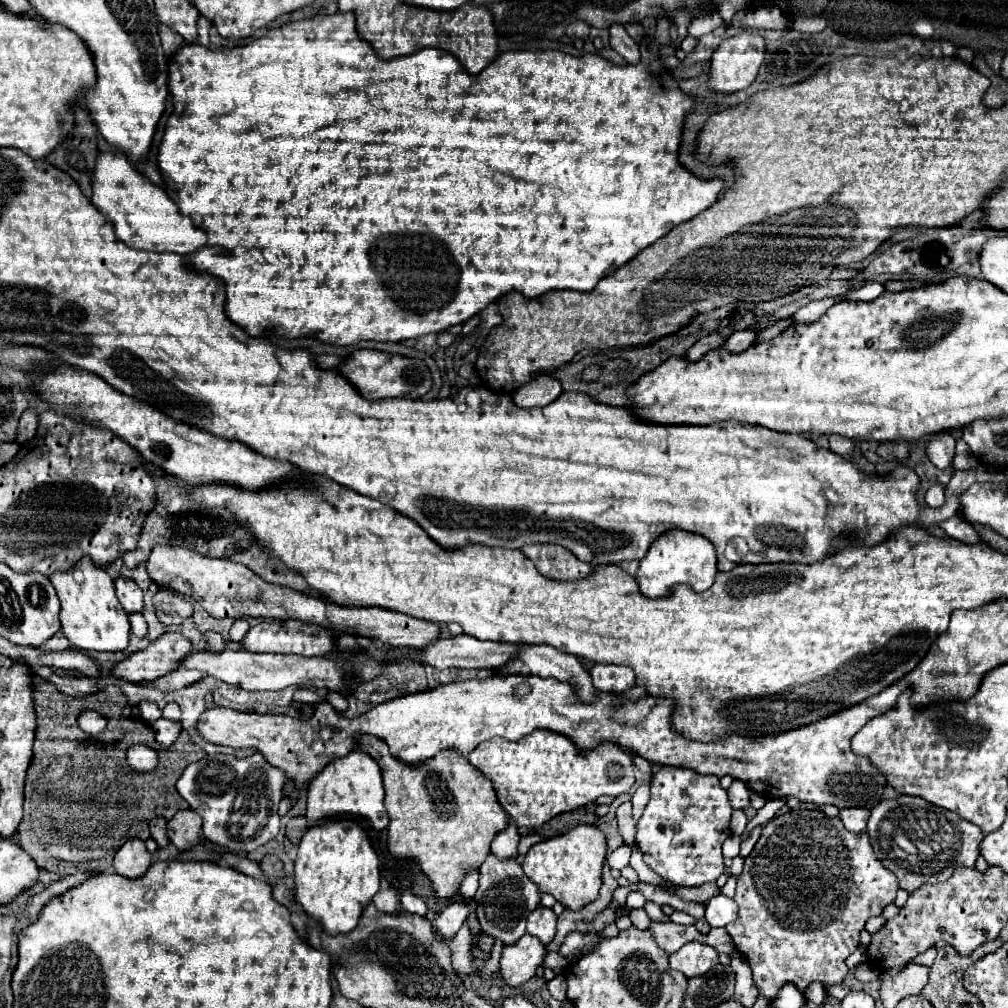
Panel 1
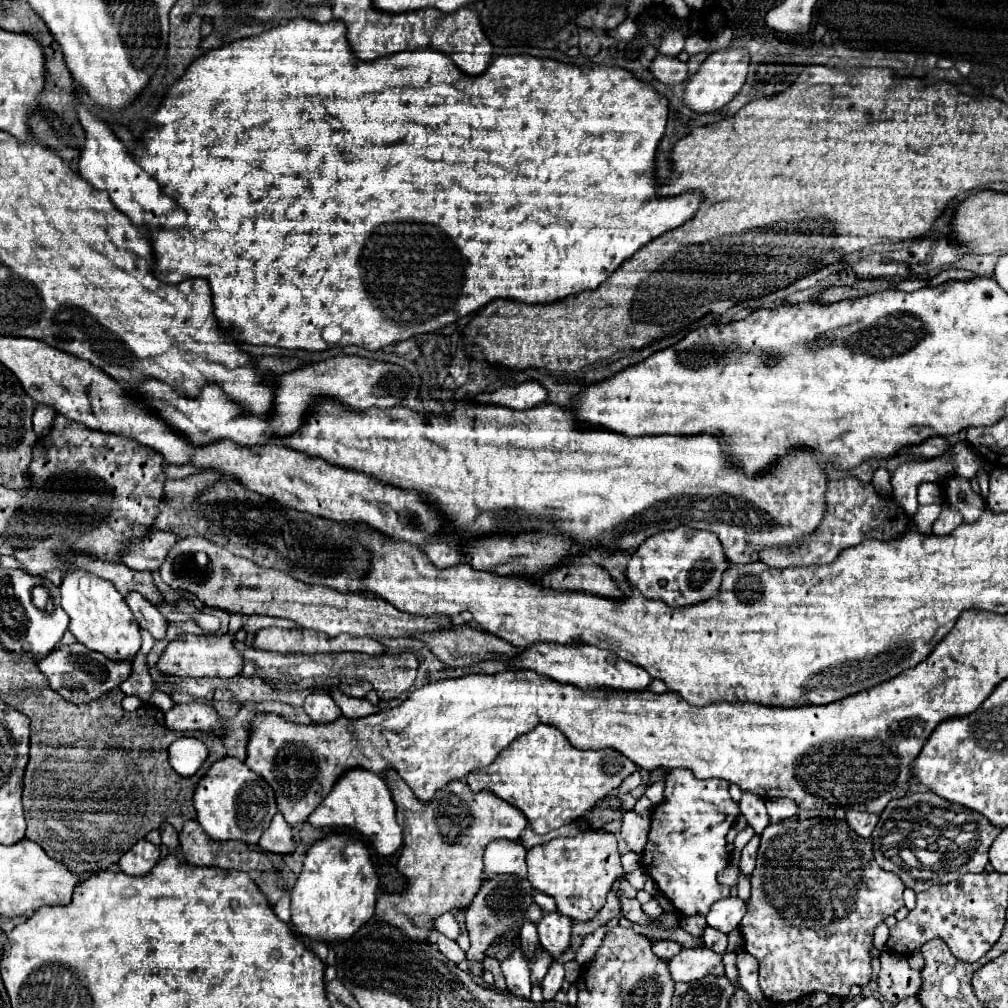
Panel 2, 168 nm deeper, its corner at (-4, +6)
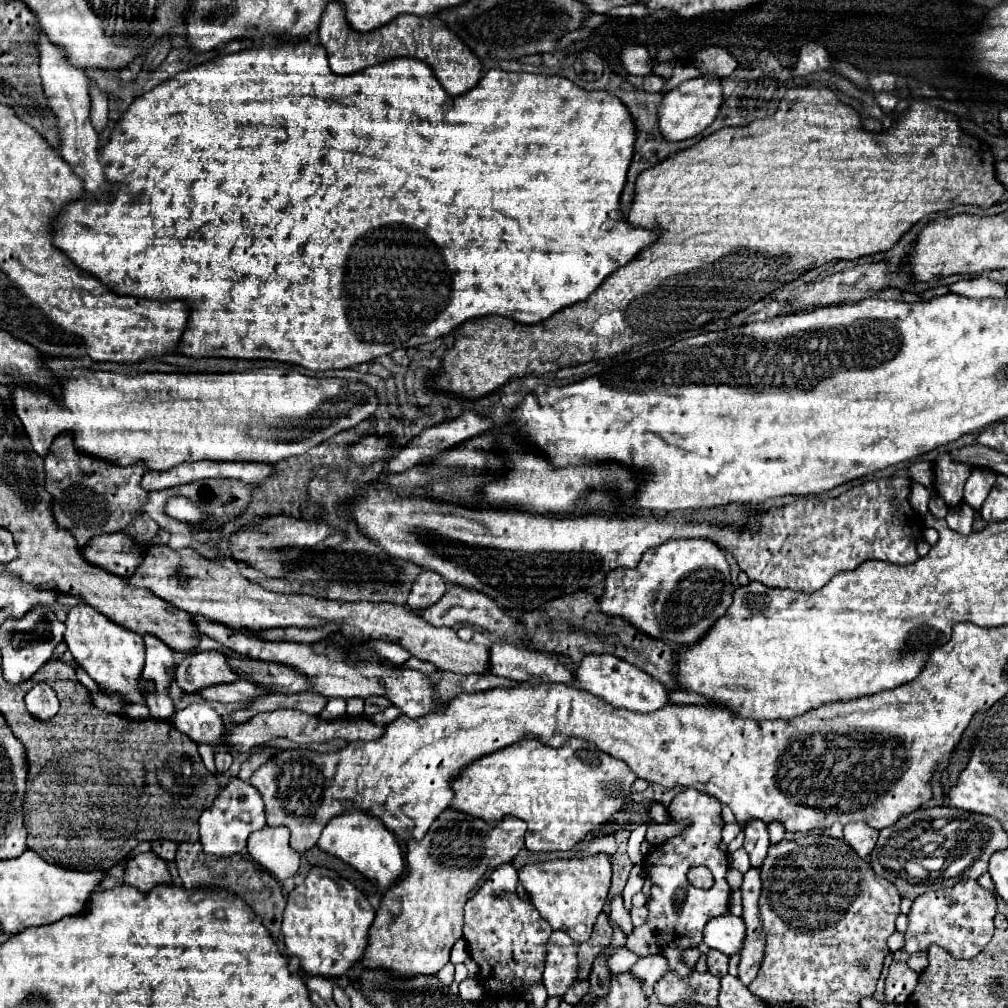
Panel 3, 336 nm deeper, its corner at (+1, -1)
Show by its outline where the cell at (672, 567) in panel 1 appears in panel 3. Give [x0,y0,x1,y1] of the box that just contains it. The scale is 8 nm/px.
[601,537,731,645]

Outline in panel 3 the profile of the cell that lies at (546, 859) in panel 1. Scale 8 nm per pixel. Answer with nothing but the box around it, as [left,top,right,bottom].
[519,853,611,943]

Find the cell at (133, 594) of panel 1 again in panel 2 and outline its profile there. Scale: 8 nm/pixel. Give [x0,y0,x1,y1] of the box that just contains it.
[126,594,168,640]

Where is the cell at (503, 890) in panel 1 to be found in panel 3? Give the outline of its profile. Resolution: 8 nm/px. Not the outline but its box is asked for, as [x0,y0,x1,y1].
[459,977,485,1001]

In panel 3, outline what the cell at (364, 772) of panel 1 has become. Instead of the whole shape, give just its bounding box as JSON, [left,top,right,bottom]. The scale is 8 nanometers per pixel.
[317,809,403,891]

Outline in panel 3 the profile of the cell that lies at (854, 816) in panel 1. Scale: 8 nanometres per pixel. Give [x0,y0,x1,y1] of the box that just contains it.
[843,823,879,857]

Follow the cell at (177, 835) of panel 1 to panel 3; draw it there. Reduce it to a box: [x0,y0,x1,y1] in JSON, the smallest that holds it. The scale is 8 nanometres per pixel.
[177,843,285,939]

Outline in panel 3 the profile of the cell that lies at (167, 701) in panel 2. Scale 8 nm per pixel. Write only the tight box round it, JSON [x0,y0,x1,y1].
[65,603,145,703]

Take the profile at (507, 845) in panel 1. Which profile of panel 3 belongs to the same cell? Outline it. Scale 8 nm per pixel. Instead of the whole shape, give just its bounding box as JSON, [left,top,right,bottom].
[463,863,553,995]

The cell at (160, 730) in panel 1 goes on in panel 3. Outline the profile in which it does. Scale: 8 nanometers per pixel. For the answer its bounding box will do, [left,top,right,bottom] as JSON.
[171,703,231,773]

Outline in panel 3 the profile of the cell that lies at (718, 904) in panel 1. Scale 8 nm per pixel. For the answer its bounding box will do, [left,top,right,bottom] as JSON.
[703,913,745,955]

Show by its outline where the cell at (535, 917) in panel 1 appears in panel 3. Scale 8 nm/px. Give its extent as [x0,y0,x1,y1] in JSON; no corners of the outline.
[543,931,577,997]

